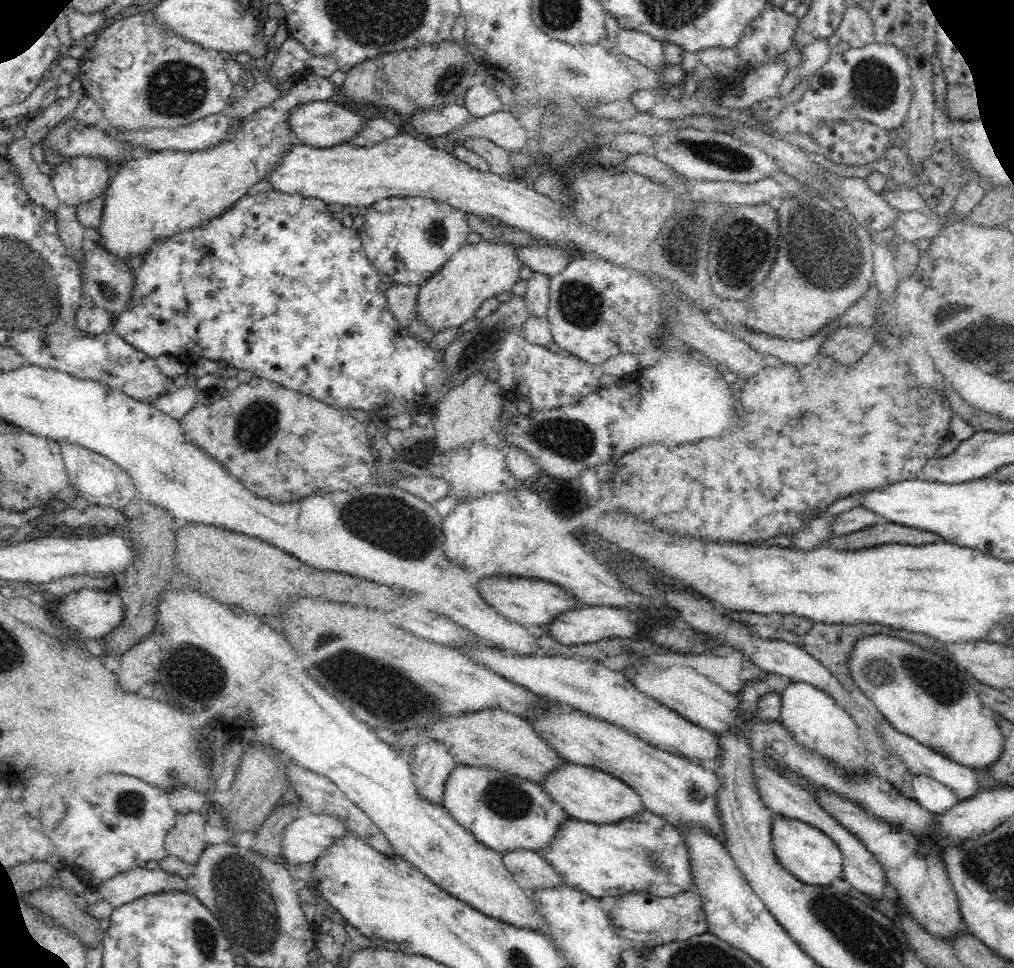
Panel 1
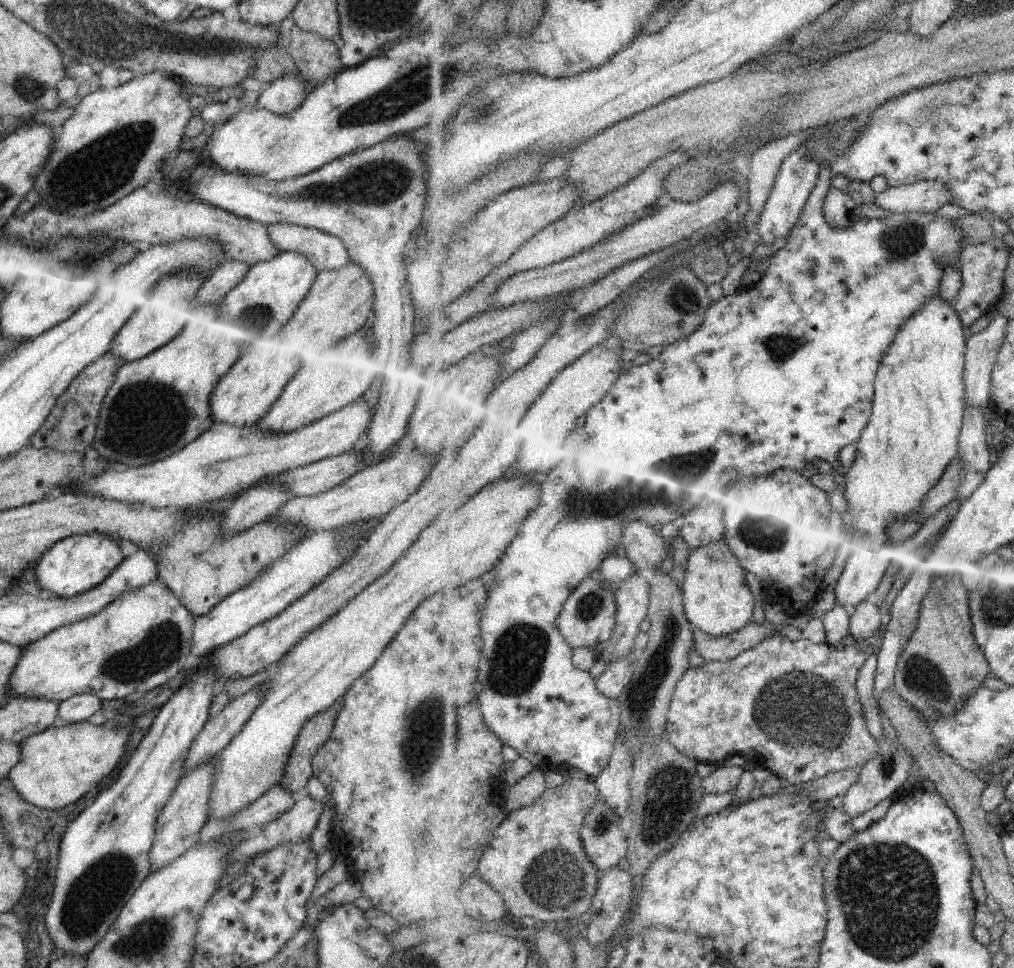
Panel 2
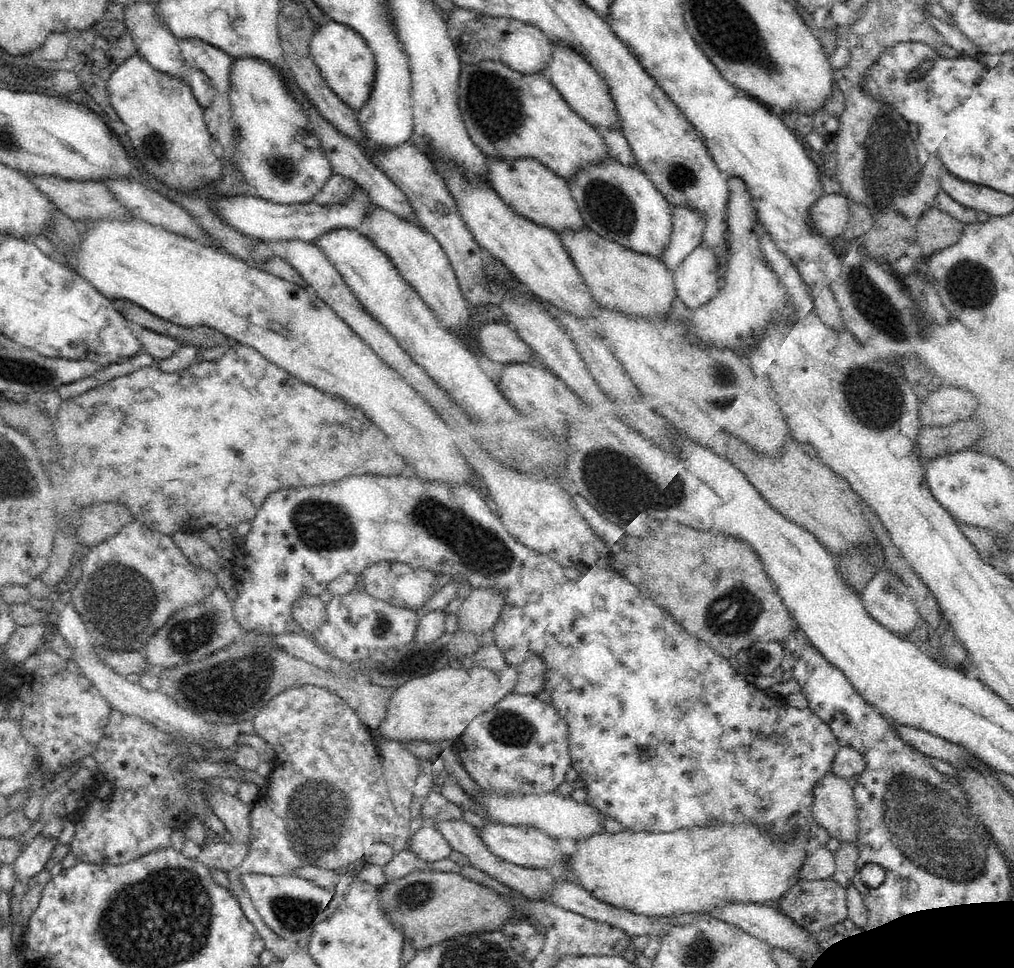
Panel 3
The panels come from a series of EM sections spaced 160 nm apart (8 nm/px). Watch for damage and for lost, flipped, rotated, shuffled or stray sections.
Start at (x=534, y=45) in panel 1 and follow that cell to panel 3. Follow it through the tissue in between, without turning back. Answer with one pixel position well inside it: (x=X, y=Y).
(x=358, y=951)

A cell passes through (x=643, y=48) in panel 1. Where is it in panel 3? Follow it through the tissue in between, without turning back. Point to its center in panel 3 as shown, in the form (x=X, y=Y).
(x=326, y=805)

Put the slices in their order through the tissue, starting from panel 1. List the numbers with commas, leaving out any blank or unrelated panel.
1, 3, 2

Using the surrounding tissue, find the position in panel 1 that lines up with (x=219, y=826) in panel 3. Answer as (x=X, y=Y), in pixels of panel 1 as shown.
(x=667, y=79)

